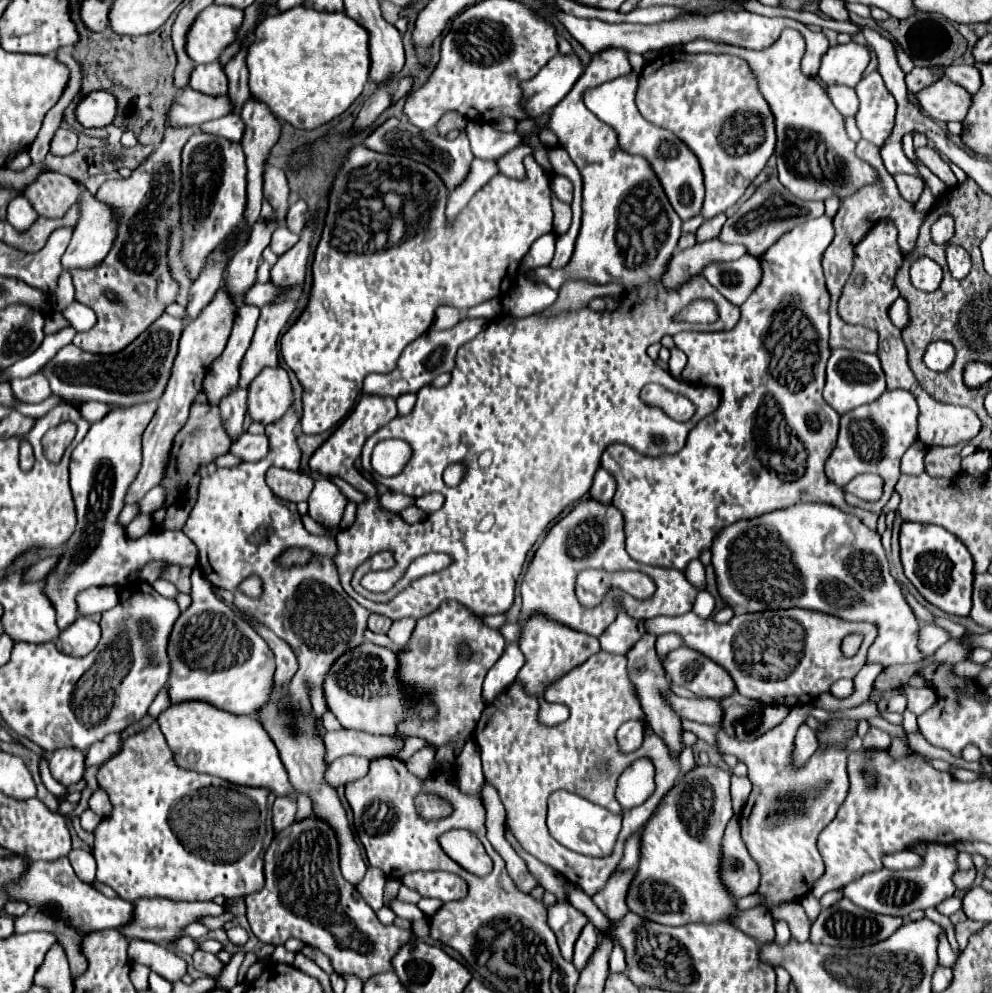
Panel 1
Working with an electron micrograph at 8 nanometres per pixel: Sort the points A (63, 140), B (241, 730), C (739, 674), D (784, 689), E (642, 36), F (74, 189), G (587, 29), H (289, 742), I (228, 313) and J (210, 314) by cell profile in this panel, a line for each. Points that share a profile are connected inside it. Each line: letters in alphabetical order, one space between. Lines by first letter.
A
B
C D
E G
F
H
I J

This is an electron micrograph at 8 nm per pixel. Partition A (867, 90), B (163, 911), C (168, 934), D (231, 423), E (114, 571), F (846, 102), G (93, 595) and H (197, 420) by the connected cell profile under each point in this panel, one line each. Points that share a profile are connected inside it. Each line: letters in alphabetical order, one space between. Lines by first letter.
A
B C
D
E
F
G
H

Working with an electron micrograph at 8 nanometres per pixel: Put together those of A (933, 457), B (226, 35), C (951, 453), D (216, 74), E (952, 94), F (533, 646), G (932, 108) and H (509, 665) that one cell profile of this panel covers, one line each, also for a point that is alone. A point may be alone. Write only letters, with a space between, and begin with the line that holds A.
A C
B
D
E G
F
H

